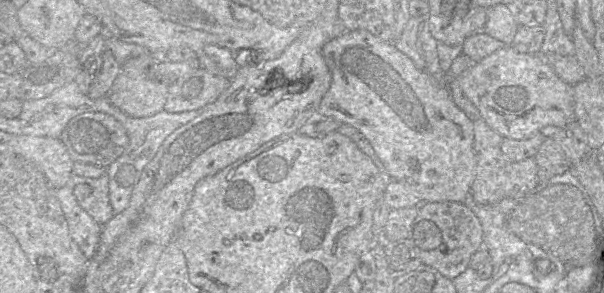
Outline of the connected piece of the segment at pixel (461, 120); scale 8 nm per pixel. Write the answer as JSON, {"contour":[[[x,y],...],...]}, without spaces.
{"contour":[[[357,30],[347,32],[329,42],[322,48],[322,56],[328,66],[332,81],[329,90],[323,97],[317,114],[331,118],[342,125],[349,125],[359,130],[371,144],[377,158],[385,168],[392,180],[406,184],[423,203],[430,202],[464,202],[470,197],[471,185],[476,175],[476,156],[473,149],[474,144],[474,121],[462,111],[451,99],[449,91],[438,80],[429,75],[426,71],[418,69],[414,62],[399,51],[393,42],[385,42],[368,31]]]}

